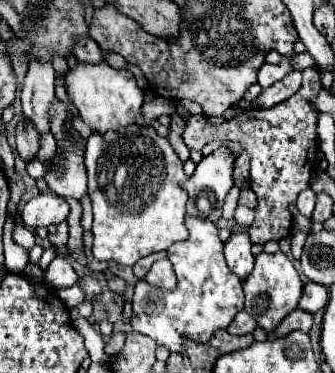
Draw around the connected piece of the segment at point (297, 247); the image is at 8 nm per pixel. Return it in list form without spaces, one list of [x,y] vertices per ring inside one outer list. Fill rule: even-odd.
[[[297,232],[291,237],[291,253],[296,260],[300,260],[303,246],[307,239],[308,233]]]

